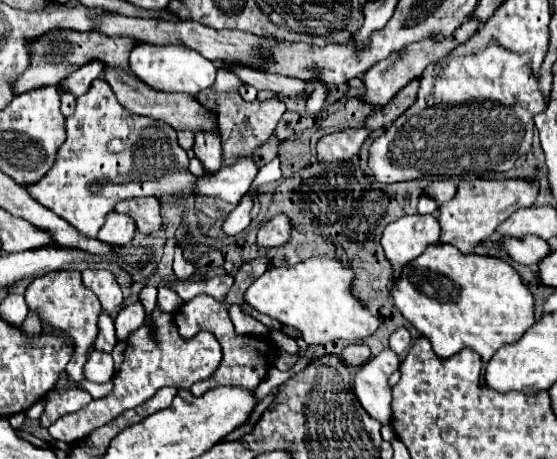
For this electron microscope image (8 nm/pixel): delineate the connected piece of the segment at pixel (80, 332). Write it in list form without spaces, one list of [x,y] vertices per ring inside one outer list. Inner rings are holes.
[[[58,270],[58,272],[46,274],[40,280],[32,280],[24,292],[24,298],[30,312],[36,312],[42,322],[46,322],[50,328],[70,338],[74,346],[74,354],[72,354],[70,364],[66,366],[66,372],[72,380],[82,380],[84,378],[82,368],[94,346],[94,340],[98,334],[98,316],[102,310],[96,294],[92,294],[92,290],[88,290],[82,284],[78,270]]]

